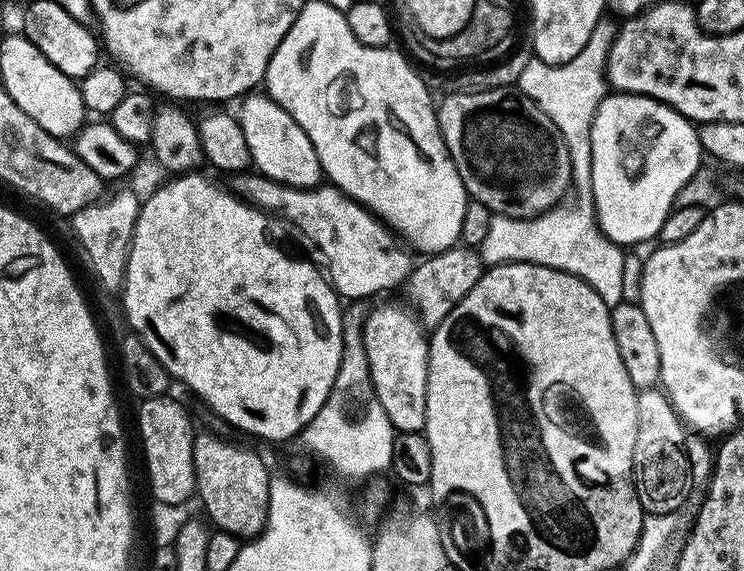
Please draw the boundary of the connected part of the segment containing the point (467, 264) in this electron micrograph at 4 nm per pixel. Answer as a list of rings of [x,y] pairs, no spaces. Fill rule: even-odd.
[[[457,246],[448,248],[444,252],[434,252],[421,260],[424,261],[421,264],[419,261],[413,267],[406,281],[409,300],[407,303],[418,313],[418,319],[425,329],[431,330],[440,325],[442,318],[446,318],[446,314],[450,314],[450,310],[454,306],[458,306],[458,302],[462,302],[462,298],[466,298],[466,294],[470,290],[474,290],[476,283],[485,274],[486,265],[480,259],[477,249],[467,246]]]

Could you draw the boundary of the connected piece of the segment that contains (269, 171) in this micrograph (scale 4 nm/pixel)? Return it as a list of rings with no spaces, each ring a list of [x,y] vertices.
[[[248,94],[239,101],[238,119],[242,134],[246,134],[246,146],[252,155],[255,171],[261,176],[269,176],[279,184],[289,184],[295,188],[314,188],[321,183],[322,173],[318,154],[306,138],[302,126],[282,110],[271,96],[267,94]]]

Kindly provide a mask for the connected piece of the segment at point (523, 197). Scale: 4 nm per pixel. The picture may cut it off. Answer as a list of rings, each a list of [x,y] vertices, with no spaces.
[[[509,86],[506,88],[495,88],[494,90],[482,90],[481,92],[449,92],[443,98],[445,100],[439,101],[436,110],[438,126],[440,127],[442,138],[446,142],[446,150],[450,154],[450,158],[454,162],[454,166],[464,183],[464,188],[471,199],[482,202],[482,206],[486,206],[495,215],[525,220],[526,218],[541,216],[543,212],[550,210],[556,204],[559,204],[565,196],[569,195],[572,188],[570,150],[566,150],[566,142],[562,138],[558,126],[554,126],[554,122],[550,122],[550,118],[546,118],[546,114],[542,114],[540,107],[530,98],[526,98],[526,94],[520,91],[519,87]]]

